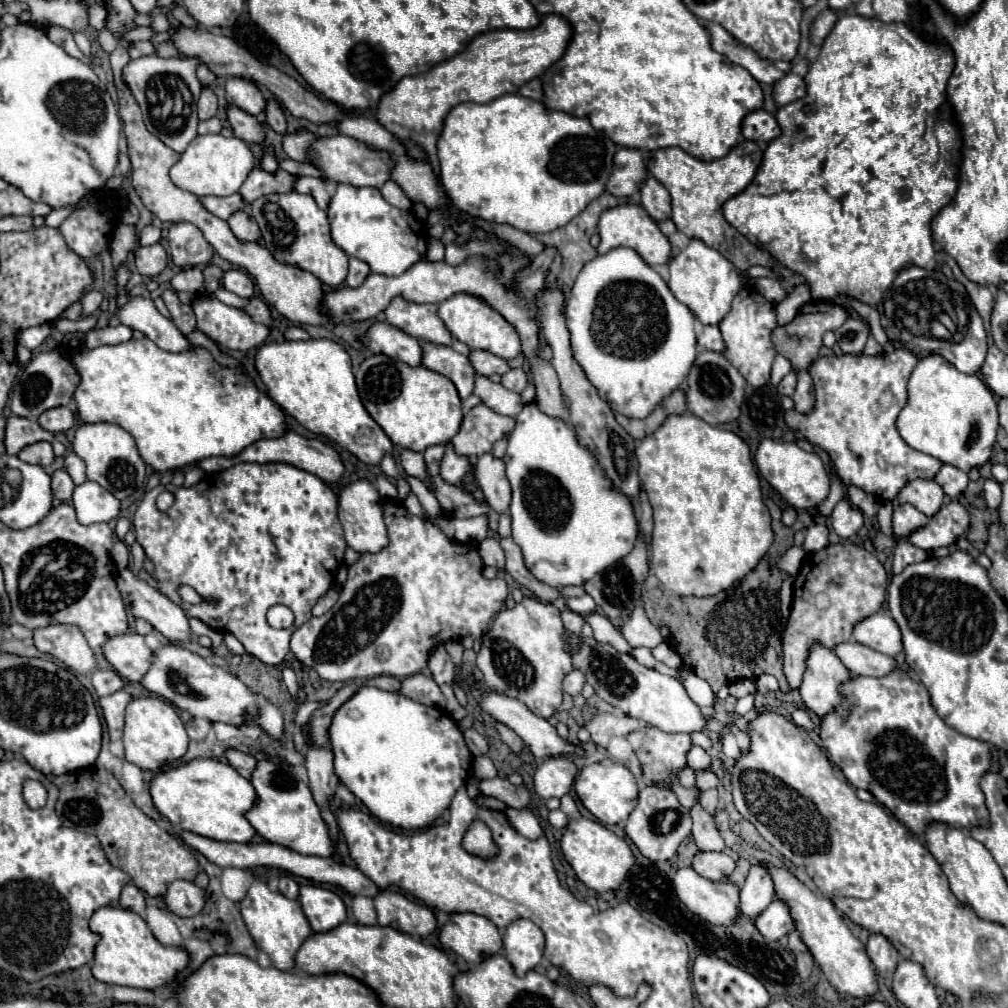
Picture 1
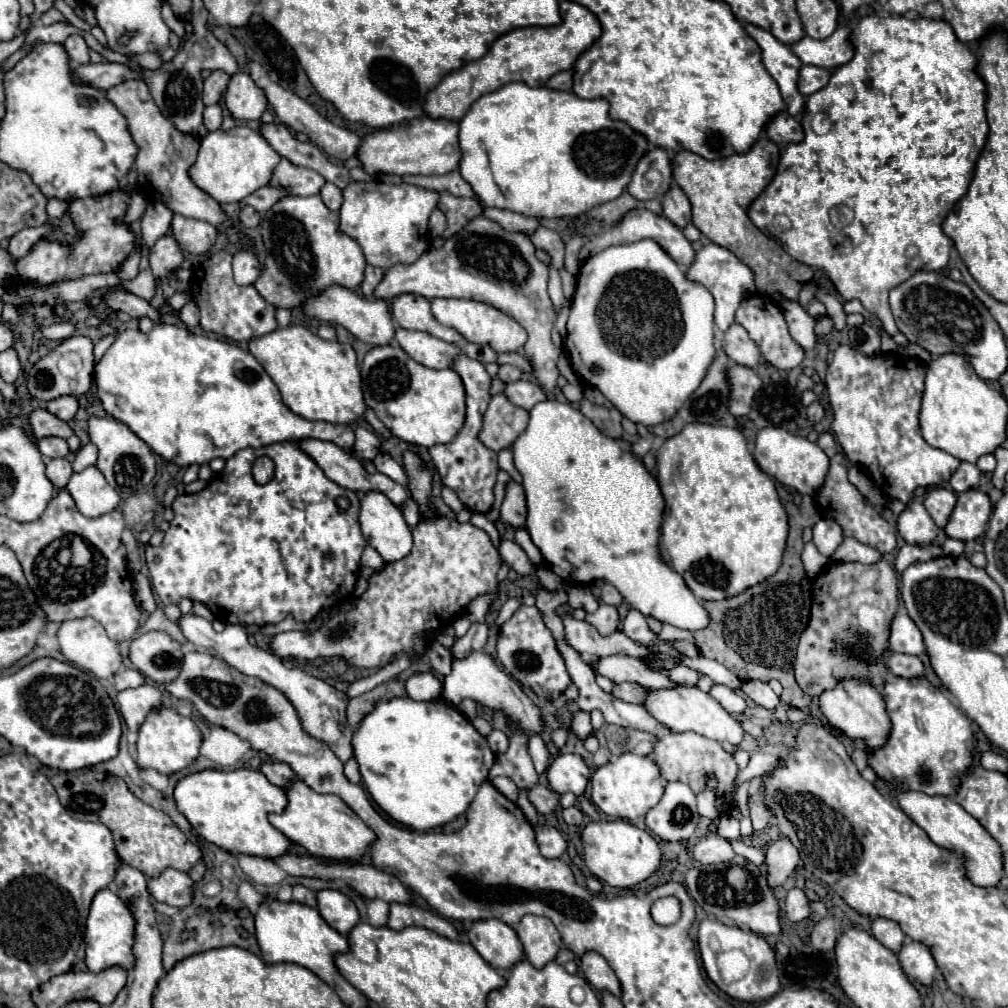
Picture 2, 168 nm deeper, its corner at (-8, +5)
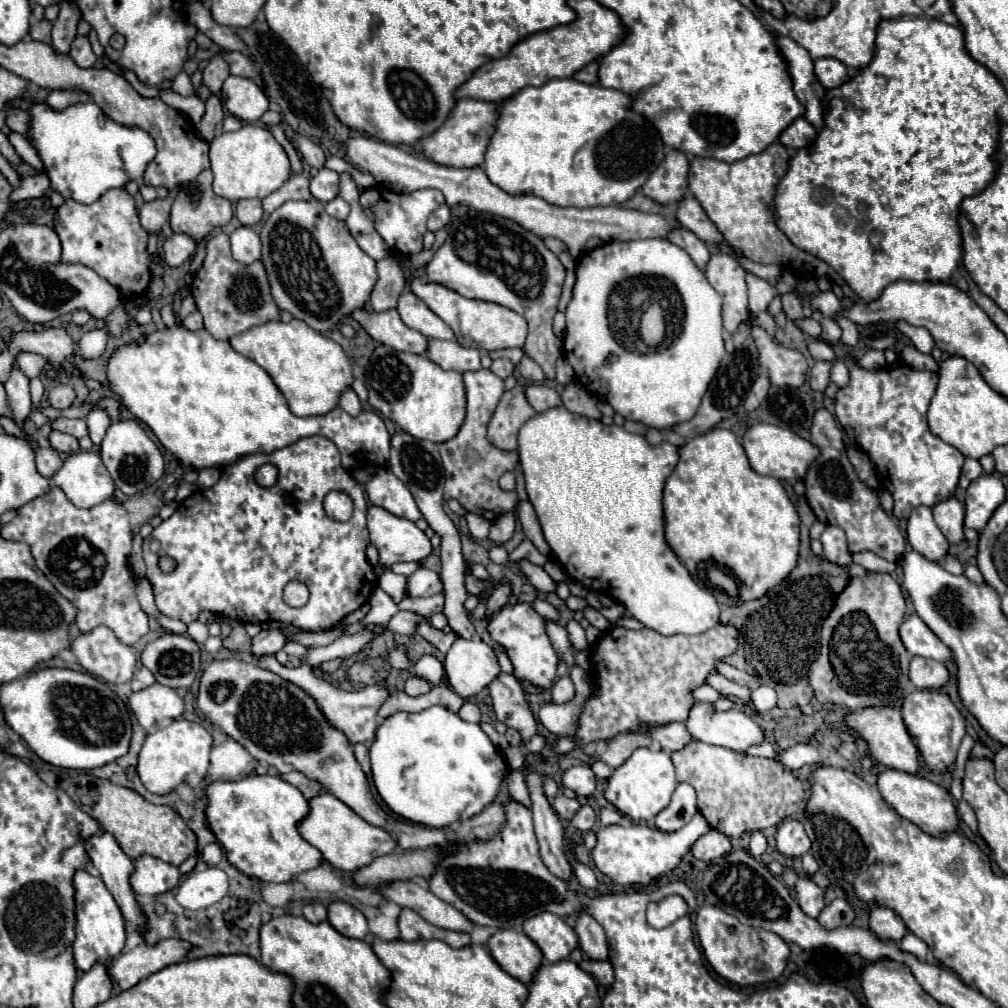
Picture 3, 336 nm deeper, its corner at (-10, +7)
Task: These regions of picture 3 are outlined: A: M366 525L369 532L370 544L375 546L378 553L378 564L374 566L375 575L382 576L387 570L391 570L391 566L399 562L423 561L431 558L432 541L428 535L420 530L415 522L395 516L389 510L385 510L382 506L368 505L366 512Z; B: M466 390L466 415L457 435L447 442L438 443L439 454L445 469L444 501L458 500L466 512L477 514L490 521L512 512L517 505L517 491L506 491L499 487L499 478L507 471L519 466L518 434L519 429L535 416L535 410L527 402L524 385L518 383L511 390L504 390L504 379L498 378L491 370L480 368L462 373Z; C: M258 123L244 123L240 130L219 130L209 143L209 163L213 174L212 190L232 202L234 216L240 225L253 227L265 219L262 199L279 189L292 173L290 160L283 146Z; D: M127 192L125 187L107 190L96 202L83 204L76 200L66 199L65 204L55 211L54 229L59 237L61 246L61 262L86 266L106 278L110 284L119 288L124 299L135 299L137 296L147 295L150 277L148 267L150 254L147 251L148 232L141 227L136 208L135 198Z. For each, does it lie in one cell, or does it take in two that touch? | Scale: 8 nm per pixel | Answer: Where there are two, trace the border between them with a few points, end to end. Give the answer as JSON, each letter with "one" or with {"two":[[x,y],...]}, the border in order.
{"A":"one","B":{"two":[[505,391],[498,399],[497,405],[489,418],[486,437],[498,449],[517,451]]},"C":{"two":[[261,199],[258,197],[241,198],[234,205]]},"D":"one"}

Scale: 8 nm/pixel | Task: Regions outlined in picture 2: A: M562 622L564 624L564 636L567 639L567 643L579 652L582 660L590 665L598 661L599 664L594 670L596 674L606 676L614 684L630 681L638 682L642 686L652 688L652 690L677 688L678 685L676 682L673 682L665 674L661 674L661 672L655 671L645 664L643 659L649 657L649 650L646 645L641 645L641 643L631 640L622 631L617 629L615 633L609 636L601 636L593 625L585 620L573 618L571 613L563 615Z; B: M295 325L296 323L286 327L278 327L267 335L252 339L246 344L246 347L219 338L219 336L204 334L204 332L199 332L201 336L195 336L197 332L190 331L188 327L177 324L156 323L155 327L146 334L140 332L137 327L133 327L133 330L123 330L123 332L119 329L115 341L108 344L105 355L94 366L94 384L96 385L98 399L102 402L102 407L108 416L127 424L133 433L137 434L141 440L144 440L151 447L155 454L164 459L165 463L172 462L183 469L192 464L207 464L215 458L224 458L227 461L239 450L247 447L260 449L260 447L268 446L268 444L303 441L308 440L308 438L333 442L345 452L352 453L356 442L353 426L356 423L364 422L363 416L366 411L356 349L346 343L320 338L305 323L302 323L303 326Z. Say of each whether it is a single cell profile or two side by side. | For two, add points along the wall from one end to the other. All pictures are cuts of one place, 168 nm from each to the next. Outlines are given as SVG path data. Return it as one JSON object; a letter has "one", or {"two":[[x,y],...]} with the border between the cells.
{"A":{"two":[[597,660],[600,657],[612,654],[630,655],[639,657],[642,660]]},"B":{"two":[[246,347],[276,386],[281,400],[294,413],[306,419],[353,425]]}}

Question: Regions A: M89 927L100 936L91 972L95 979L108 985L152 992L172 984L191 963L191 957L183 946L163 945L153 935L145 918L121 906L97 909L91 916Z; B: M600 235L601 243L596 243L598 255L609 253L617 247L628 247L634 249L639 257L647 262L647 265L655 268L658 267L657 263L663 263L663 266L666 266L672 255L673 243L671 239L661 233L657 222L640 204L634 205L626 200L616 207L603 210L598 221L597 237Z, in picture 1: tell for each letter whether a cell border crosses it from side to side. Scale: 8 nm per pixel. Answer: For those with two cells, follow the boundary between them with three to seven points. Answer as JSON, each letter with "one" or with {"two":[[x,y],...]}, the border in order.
{"A":"one","B":"one"}

